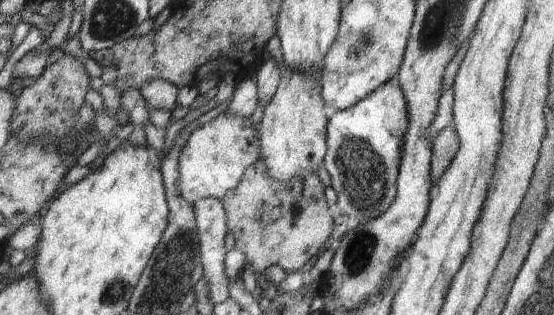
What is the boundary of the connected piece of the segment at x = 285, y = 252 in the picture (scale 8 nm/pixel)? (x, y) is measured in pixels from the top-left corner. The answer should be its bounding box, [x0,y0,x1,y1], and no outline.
[221,159,334,276]

